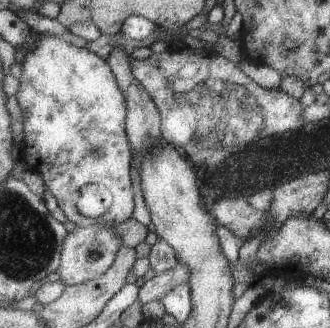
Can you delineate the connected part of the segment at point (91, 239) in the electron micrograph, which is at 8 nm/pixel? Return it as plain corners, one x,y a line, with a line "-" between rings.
99,224
88,227
76,227
64,238
63,254
58,268
60,281
65,286
75,286
93,280
105,274
115,260
117,251
122,247
113,228

